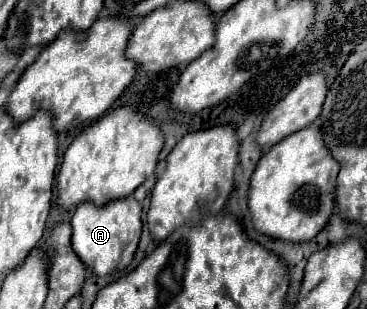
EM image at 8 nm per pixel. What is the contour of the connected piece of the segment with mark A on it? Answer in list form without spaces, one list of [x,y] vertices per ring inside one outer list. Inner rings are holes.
[[[132,195],[108,201],[104,205],[92,205],[92,201],[84,201],[76,207],[70,225],[72,247],[82,263],[90,267],[96,275],[108,275],[114,271],[122,271],[130,265],[142,233],[142,207]]]

